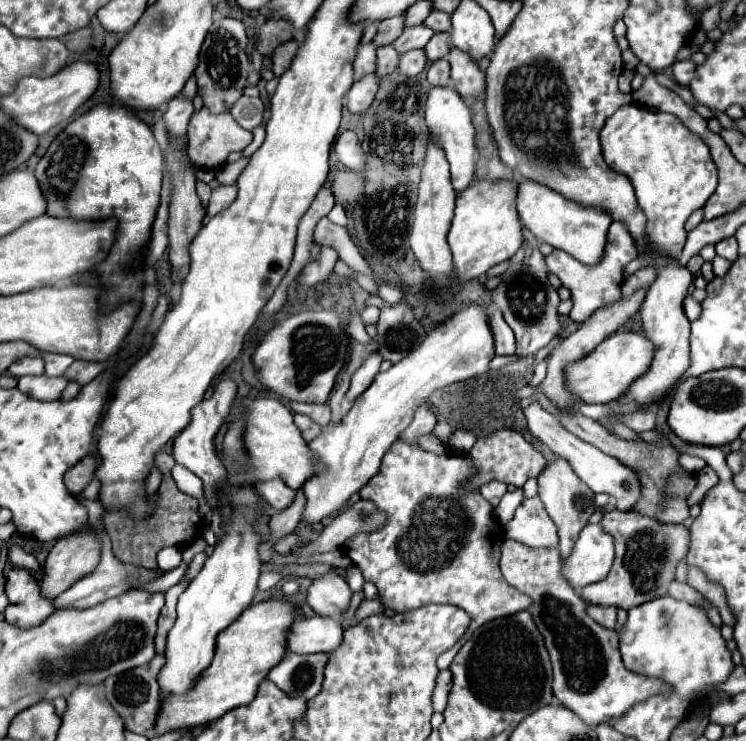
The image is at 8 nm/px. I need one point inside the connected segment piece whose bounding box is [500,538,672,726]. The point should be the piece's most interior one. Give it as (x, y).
(590, 678)

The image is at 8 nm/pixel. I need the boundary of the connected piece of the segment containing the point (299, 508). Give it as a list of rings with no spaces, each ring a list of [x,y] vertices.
[[[298,490],[292,506],[272,516],[272,534],[274,534],[274,536],[270,538],[272,544],[276,544],[276,540],[278,540],[280,536],[286,536],[288,532],[294,532],[294,530],[296,530],[298,522],[302,520],[304,508],[306,508],[306,496],[304,496],[302,490]]]

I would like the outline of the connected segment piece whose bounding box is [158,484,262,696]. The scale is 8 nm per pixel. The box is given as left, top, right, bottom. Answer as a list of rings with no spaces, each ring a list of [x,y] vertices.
[[[252,484],[228,486],[222,492],[230,498],[234,514],[228,518],[228,536],[216,544],[214,554],[208,556],[200,574],[188,584],[178,600],[178,620],[166,638],[166,664],[158,672],[160,694],[186,694],[196,678],[210,666],[216,636],[228,628],[252,602],[256,594],[256,582],[260,576],[260,558],[256,554],[256,544],[260,544],[260,534],[252,528],[252,520],[258,510],[258,494]]]

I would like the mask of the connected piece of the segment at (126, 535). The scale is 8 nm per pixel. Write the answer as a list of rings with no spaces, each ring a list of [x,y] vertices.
[[[160,452],[156,456],[156,468],[162,472],[162,484],[160,484],[160,490],[158,490],[158,494],[160,494],[158,508],[156,508],[156,512],[150,520],[144,520],[144,522],[126,520],[122,512],[106,512],[104,514],[104,526],[106,526],[106,532],[110,534],[114,556],[120,562],[154,570],[154,568],[158,568],[156,554],[162,548],[166,548],[166,546],[188,546],[200,536],[202,518],[200,518],[200,512],[198,512],[198,500],[178,490],[174,478],[172,478],[172,466],[174,466],[174,458],[170,454]]]

